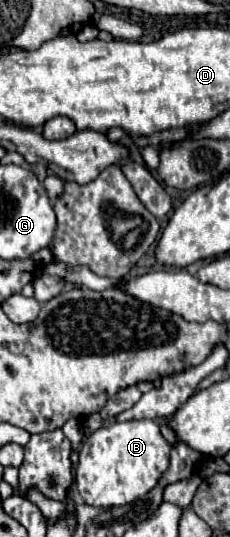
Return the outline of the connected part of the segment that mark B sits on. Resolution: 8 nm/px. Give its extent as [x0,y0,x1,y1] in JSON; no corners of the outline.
[75,420,169,508]

